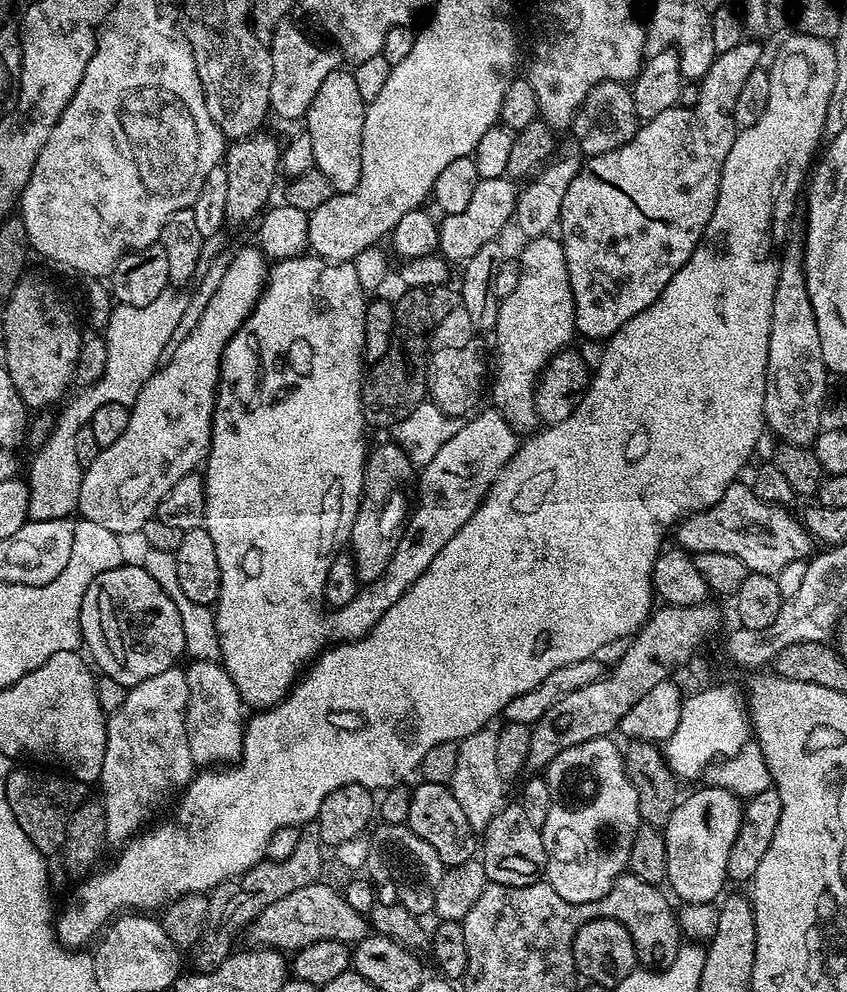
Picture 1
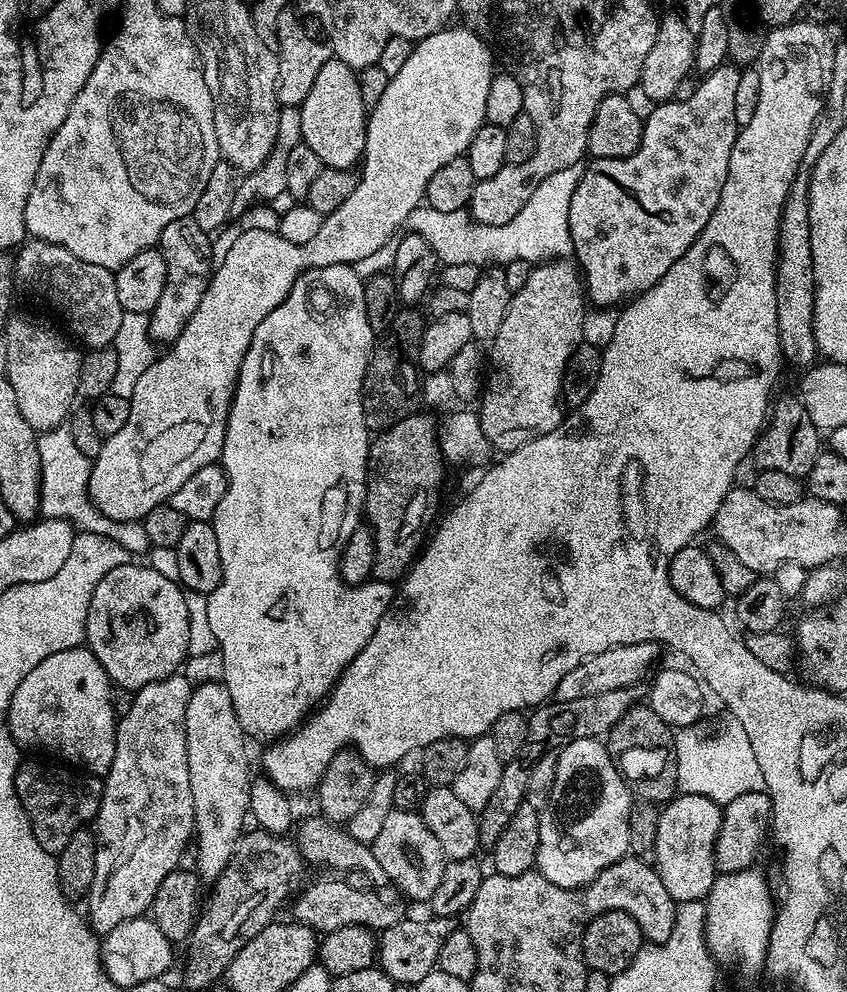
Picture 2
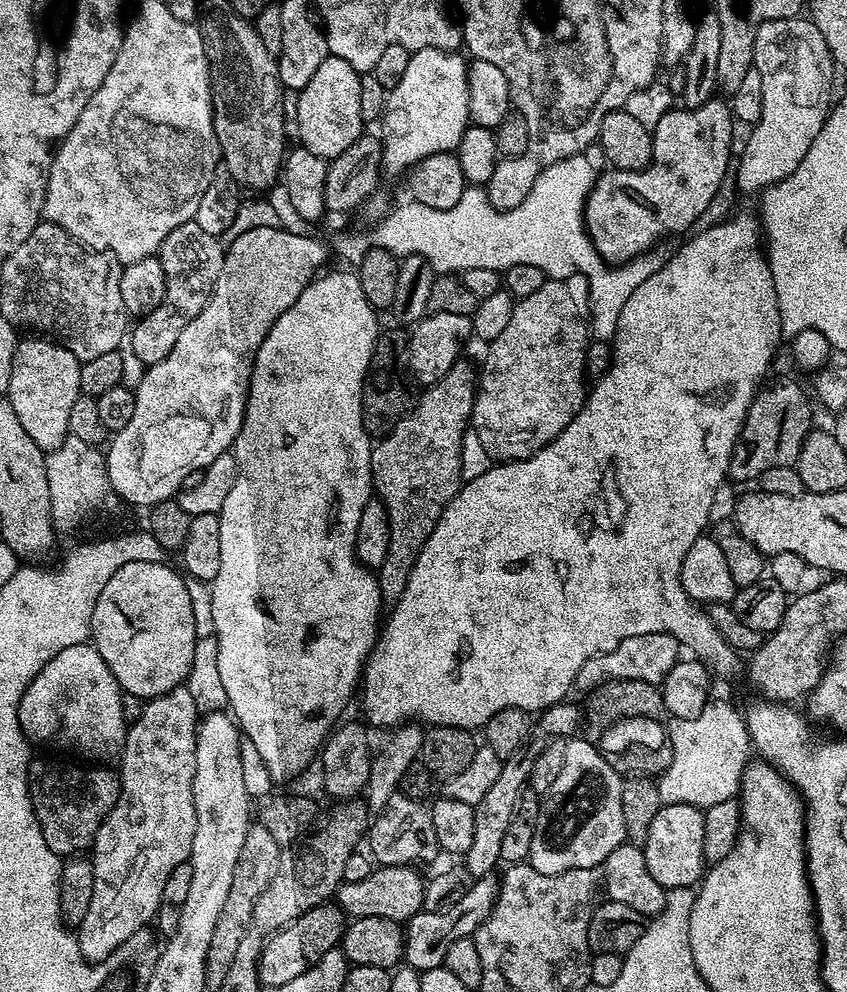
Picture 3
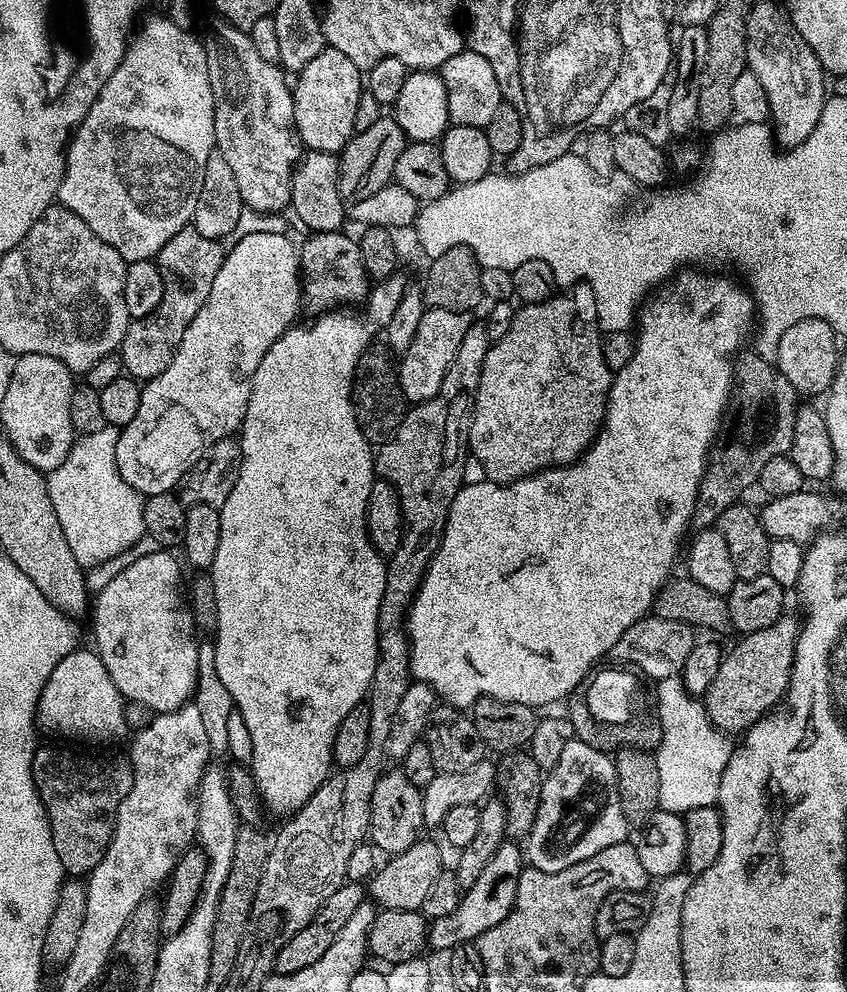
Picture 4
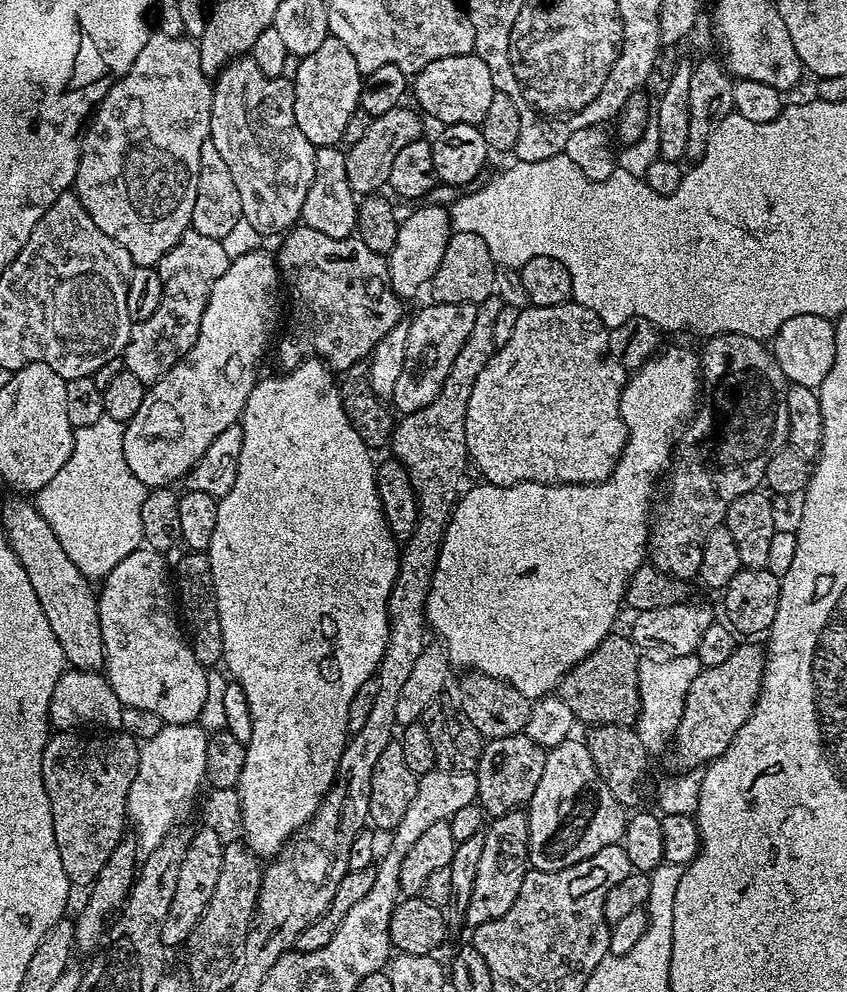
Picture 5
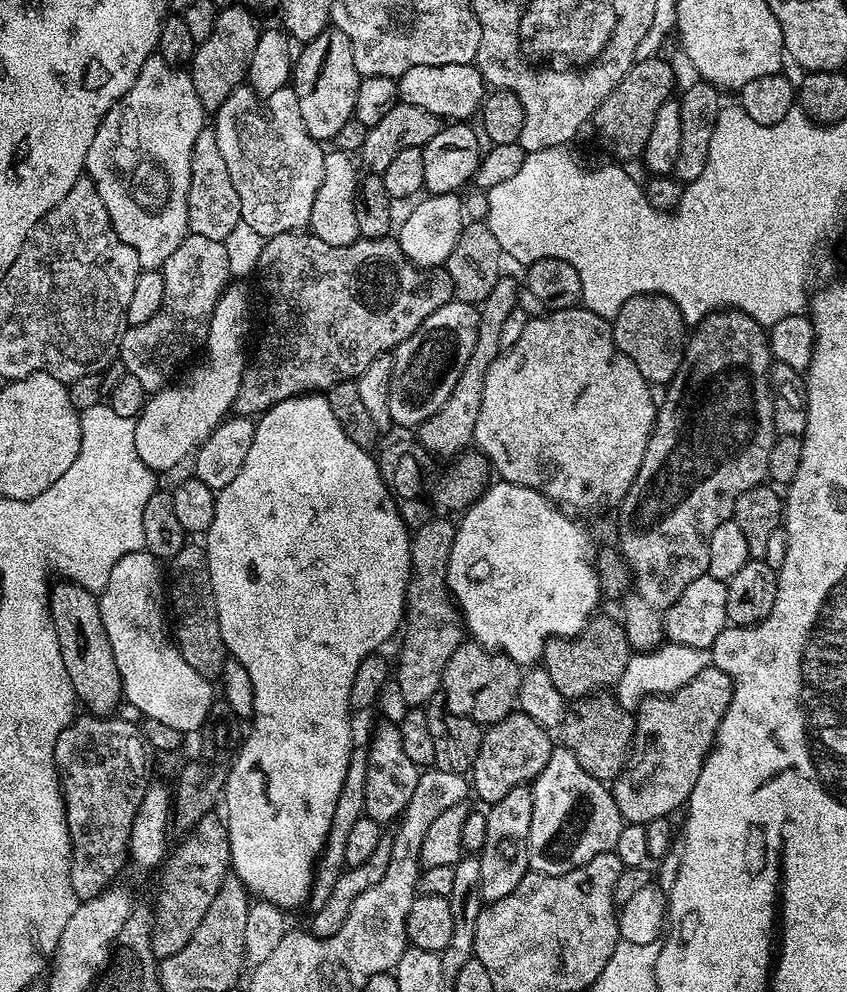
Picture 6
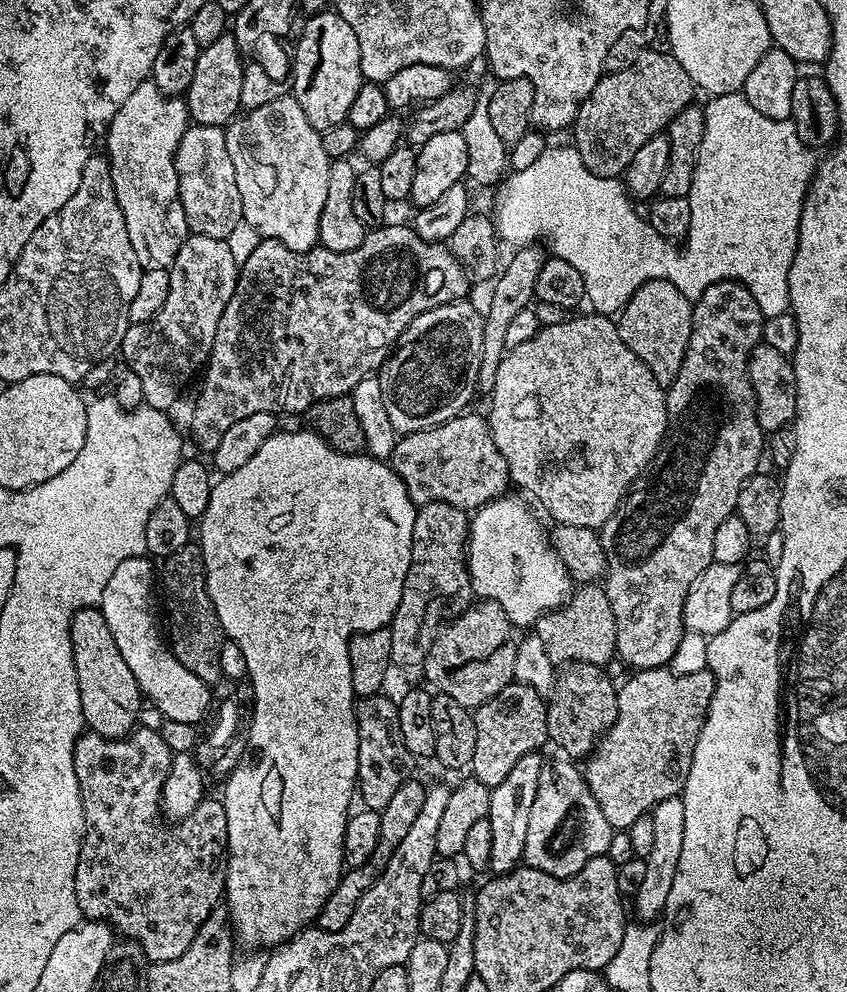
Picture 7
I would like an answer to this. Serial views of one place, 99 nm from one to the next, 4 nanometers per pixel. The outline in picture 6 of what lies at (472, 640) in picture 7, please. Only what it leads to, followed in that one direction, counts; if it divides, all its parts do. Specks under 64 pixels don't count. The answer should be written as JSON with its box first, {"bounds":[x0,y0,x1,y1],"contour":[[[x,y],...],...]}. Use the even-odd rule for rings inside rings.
{"bounds":[440,642,521,726],"contour":[[[462,642],[450,660],[446,662],[446,670],[440,676],[442,696],[450,711],[462,718],[470,718],[476,724],[489,726],[510,715],[518,704],[520,695],[521,665],[514,663],[510,657],[503,654],[489,652],[475,642]]]}

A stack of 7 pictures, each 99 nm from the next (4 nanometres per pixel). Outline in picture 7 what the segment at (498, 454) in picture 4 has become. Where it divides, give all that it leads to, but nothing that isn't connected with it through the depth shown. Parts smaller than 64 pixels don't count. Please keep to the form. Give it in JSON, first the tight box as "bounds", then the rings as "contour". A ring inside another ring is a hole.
{"bounds":[486,314,668,530],"contour":[[[591,314],[592,316],[573,315],[570,320],[557,325],[546,325],[530,338],[530,342],[522,342],[522,346],[511,349],[504,353],[502,362],[498,366],[498,374],[494,378],[494,386],[490,393],[492,399],[492,409],[486,412],[486,421],[492,431],[494,444],[506,458],[508,475],[511,483],[520,488],[525,488],[550,515],[556,524],[566,526],[586,526],[597,530],[604,527],[604,524],[620,511],[625,496],[630,489],[647,473],[651,463],[660,451],[665,436],[668,434],[668,398],[665,389],[650,374],[650,370],[622,342],[622,338],[616,329],[616,320],[604,314]]]}

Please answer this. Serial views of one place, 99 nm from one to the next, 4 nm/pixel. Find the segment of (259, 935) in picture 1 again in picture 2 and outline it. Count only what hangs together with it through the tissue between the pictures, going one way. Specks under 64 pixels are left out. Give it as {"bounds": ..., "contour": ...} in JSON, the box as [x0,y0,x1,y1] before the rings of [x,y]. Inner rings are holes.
{"bounds":[292,879,402,934],"contour":[[[347,879],[320,880],[312,884],[296,900],[292,912],[295,923],[305,924],[317,934],[342,930],[342,926],[362,926],[373,930],[383,930],[394,926],[402,918],[395,903],[384,902],[379,891],[365,890],[350,886]]]}

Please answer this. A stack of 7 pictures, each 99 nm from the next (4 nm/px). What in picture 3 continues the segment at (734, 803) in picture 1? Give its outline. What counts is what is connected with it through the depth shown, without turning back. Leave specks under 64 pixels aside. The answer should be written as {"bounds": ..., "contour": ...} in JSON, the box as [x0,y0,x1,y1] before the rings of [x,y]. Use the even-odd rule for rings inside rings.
{"bounds":[642,804,706,890],"contour":[[[665,804],[658,810],[658,814],[654,814],[654,822],[650,822],[650,834],[646,834],[646,842],[642,845],[646,870],[650,870],[650,881],[653,885],[657,884],[660,890],[691,888],[699,885],[706,871],[706,861],[702,854],[703,829],[703,811],[689,804]]]}

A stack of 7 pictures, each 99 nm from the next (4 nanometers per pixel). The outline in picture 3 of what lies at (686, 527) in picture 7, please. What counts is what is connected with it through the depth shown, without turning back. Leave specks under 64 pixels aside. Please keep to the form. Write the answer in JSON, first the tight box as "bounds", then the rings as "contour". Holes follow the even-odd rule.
{"bounds":[728,380,814,481],"contour":[[[776,380],[765,383],[752,400],[744,419],[740,439],[736,441],[728,476],[736,480],[759,481],[762,472],[774,467],[793,467],[802,454],[802,442],[806,442],[814,427],[809,393],[796,380]]]}

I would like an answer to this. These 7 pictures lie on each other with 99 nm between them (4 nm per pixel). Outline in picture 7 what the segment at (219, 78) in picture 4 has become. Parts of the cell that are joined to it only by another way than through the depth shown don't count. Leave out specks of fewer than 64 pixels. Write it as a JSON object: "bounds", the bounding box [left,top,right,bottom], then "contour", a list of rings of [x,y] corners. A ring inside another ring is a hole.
{"bounds":[224,94,330,252],"contour":[[[285,94],[279,96],[274,102],[266,102],[266,106],[247,109],[226,125],[224,137],[226,138],[226,150],[230,150],[230,162],[234,162],[234,178],[238,182],[238,194],[242,198],[243,221],[249,223],[260,233],[261,237],[282,242],[292,252],[305,252],[317,247],[320,238],[318,222],[322,218],[322,206],[326,206],[326,182],[330,182],[330,170],[328,169],[330,159],[322,148],[321,133],[317,132],[314,126],[310,126],[310,122],[306,122],[306,114],[302,114],[302,106],[298,106],[295,96]]]}

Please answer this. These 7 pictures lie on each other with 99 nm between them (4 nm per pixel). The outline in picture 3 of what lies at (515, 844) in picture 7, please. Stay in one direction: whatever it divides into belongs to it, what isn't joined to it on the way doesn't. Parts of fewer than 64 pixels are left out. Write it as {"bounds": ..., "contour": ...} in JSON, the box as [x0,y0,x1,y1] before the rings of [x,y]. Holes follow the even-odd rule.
{"bounds":[403,874,500,974],"contour":[[[485,874],[473,879],[472,888],[450,910],[441,912],[418,911],[403,925],[404,958],[403,963],[421,974],[443,965],[446,950],[450,942],[458,942],[458,938],[475,937],[478,926],[486,922],[490,910],[494,910],[494,902],[500,893],[500,876]]]}

